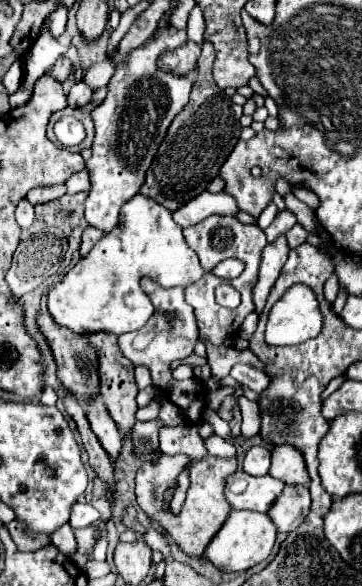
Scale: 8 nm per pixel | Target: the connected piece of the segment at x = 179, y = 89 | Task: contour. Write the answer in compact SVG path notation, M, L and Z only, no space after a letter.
M167 26L157 34L157 38L149 38L141 48L133 50L129 58L117 66L113 78L109 80L107 98L93 110L95 142L91 148L93 156L87 160L91 190L85 200L85 220L89 226L99 228L105 234L119 224L121 206L139 192L145 172L167 134L167 126L189 100L195 72L189 76L175 76L159 70L157 66L161 52L179 48L185 40L185 30Z

